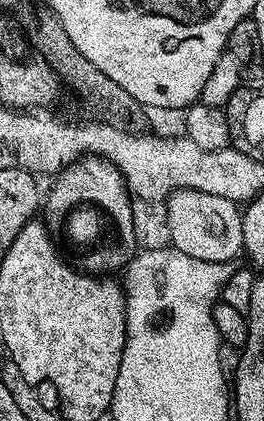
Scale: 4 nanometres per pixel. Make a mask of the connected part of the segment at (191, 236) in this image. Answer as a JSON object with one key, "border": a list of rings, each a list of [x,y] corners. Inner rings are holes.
{"border":[[[181,190],[166,200],[170,244],[177,251],[199,261],[228,264],[237,255],[241,255],[242,245],[242,210],[238,204],[225,197],[214,194],[199,193],[197,190]]]}

